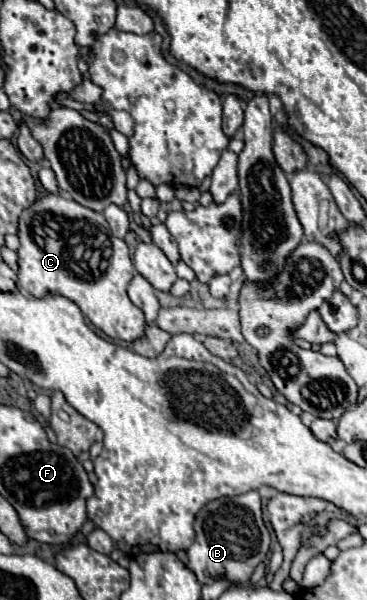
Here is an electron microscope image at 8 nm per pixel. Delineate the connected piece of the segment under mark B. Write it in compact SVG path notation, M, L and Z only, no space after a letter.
M255 490L205 504L195 518L195 534L195 542L187 550L187 568L201 584L209 584L223 576L231 582L247 582L257 564L269 554L271 534L263 522L261 498Z

